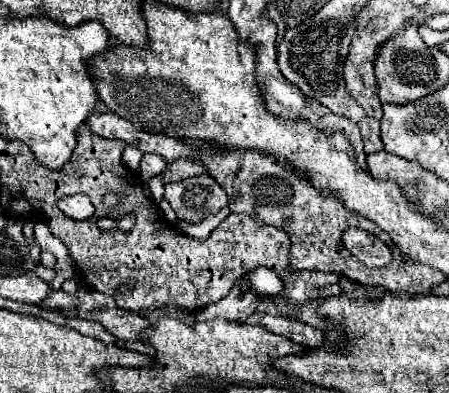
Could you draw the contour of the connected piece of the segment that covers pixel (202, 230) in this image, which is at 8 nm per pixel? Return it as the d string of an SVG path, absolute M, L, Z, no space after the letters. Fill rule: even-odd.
M223 208L217 216L211 216L211 218L205 218L203 222L199 222L199 224L187 224L187 222L179 222L179 220L175 220L173 222L173 226L179 230L179 232L183 232L183 234L187 234L187 236L193 236L193 238L197 238L197 240L205 240L227 216L231 214L231 210L229 208Z

